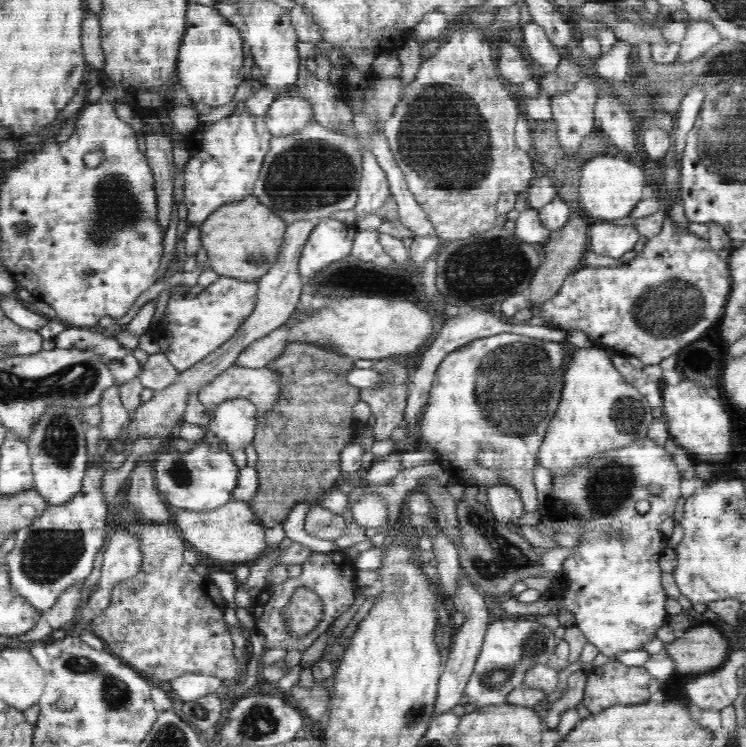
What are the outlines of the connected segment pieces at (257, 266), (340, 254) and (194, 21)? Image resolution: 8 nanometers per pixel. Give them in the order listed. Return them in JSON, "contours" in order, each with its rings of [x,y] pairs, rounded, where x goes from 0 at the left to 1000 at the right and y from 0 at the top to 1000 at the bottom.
{"contours":[[[[338,260],[284,282],[269,300],[271,339],[277,345],[279,357],[295,371],[345,376],[374,345],[383,311],[381,295]]],[[[450,293],[425,296],[398,351],[405,376],[413,376],[445,351],[469,343],[479,311],[476,301]]],[[[253,1],[251,40],[240,64],[236,100],[249,118],[259,138],[271,138],[284,145],[300,142],[314,133],[316,118],[327,104],[327,62],[320,40],[308,33],[290,12]]]]}

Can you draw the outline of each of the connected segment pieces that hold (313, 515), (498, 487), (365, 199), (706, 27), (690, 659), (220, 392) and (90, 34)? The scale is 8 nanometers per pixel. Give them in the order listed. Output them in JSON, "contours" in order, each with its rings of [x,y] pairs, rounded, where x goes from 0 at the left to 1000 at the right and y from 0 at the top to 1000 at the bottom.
{"contours":[[[[430,675],[421,676],[409,693],[410,711],[433,726],[448,726],[464,707],[461,689],[450,688]]],[[[674,645],[654,652],[653,665],[655,683],[660,683],[664,695],[672,701],[685,705],[702,688],[704,680],[696,660]]],[[[499,202],[485,206],[485,244],[481,246],[480,272],[475,278],[476,289],[504,286],[505,281],[517,273],[517,268],[527,262],[515,228],[507,221]]],[[[926,27],[921,32],[921,41],[912,56],[912,75],[903,80],[906,87],[918,87],[933,80],[938,74],[949,70],[969,51],[954,31],[941,27]]],[[[952,835],[924,841],[899,862],[890,858],[893,873],[914,902],[946,901],[952,894],[973,889],[976,857]]],[[[312,487],[265,522],[264,529],[277,552],[303,534],[327,531],[343,542],[345,556],[349,557],[369,542],[375,521],[370,501],[358,491],[342,494]]],[[[114,13],[109,32],[109,60],[111,62],[111,78],[121,91],[134,94],[139,91],[139,68],[134,64],[134,31],[129,19]]]]}

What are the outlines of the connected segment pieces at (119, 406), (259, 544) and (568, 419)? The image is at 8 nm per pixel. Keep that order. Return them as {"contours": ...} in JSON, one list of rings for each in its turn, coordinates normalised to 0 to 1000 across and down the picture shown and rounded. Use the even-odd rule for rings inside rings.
{"contours":[[[[153,514],[145,522],[139,522],[133,544],[137,558],[131,570],[137,586],[160,592],[161,578],[174,564],[174,552],[161,535],[158,515]]],[[[310,668],[300,677],[275,684],[236,681],[233,699],[241,707],[244,720],[257,728],[257,735],[298,752],[339,750],[359,734],[354,703],[349,703],[338,677],[323,669]]],[[[799,465],[772,466],[772,471],[761,477],[761,493],[756,495],[756,502],[757,511],[753,522],[753,530],[751,530],[751,549],[745,548],[745,560],[740,557],[740,562],[735,570],[729,589],[725,592],[721,612],[724,629],[729,629],[729,635],[735,635],[735,645],[740,645],[740,651],[743,651],[743,643],[753,640],[753,635],[775,632],[775,629],[777,629],[777,624],[783,624],[788,616],[794,616],[794,610],[799,610],[799,608],[810,608],[810,605],[815,605],[815,602],[839,600],[839,597],[847,596],[847,592],[857,590],[858,586],[867,586],[869,573],[871,573],[871,568],[874,568],[874,562],[877,562],[877,557],[874,557],[874,545],[870,542],[866,531],[862,527],[858,527],[847,514],[842,514],[842,511],[836,509],[836,505],[824,494],[818,477],[815,477],[814,467]]]]}

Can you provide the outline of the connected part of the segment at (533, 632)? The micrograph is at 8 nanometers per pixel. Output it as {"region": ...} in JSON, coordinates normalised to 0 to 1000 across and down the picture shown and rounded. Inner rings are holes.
{"region":[[[676,825],[660,833],[650,846],[647,865],[623,918],[618,942],[637,942],[643,948],[678,942],[681,929],[702,916],[705,898],[723,889],[732,890],[748,862],[744,847],[712,826]]]}

